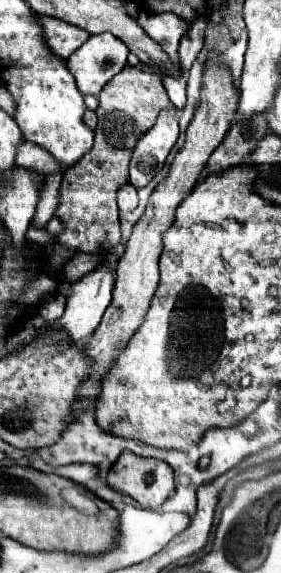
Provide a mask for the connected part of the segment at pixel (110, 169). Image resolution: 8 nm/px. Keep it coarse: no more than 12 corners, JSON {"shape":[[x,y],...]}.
{"shape":[[161,67],[103,87],[95,145],[63,173],[61,245],[105,255],[129,155],[173,105]]}

